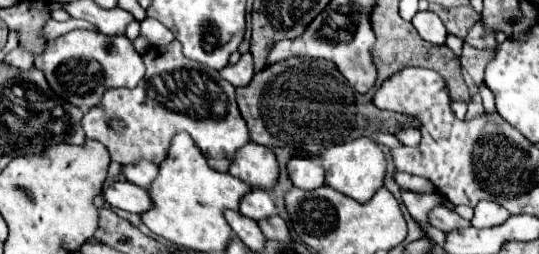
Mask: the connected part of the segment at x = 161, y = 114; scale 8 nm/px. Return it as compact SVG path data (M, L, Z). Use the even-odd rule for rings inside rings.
M178 40L168 46L152 46L144 58L146 76L134 90L108 88L100 106L84 114L82 128L86 136L102 142L108 148L110 158L122 166L138 162L140 158L160 164L170 146L170 138L184 130L192 136L200 152L208 156L210 168L226 172L232 154L250 140L246 122L236 106L234 86L230 86L212 68L188 60L182 54ZM112 120L122 120L124 130L112 130Z

